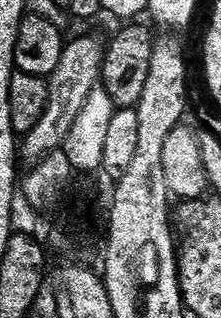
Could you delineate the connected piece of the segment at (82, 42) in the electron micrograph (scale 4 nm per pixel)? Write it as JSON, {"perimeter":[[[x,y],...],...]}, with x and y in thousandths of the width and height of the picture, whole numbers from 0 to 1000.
{"perimeter":[[[371,110],[357,123],[317,123],[290,167],[271,167],[271,195],[217,239],[217,336],[199,343],[199,368],[163,390],[145,418],[109,428],[90,450],[90,500],[122,519],[158,519],[244,475],[281,472],[281,450],[308,431],[308,406],[362,368],[362,343],[380,343],[380,318],[398,318],[398,292],[448,270],[462,245],[462,195],[480,176],[480,135],[425,110]]]}

